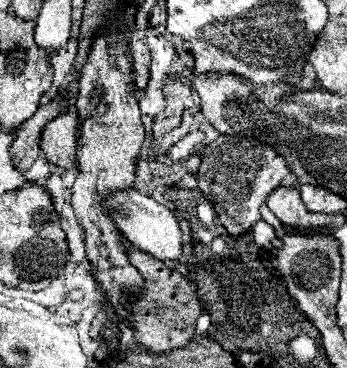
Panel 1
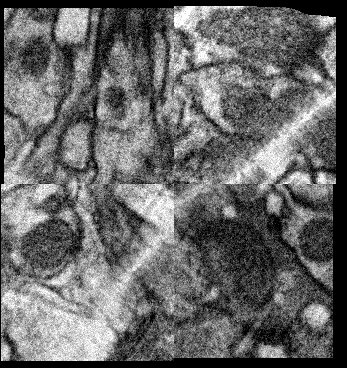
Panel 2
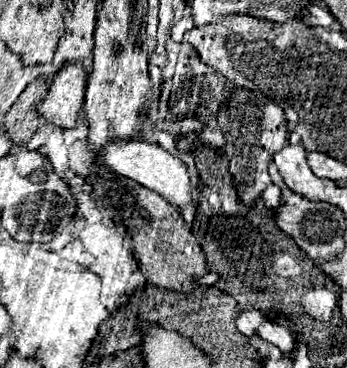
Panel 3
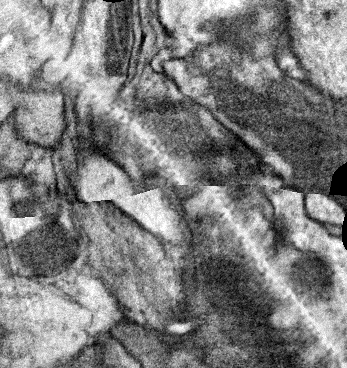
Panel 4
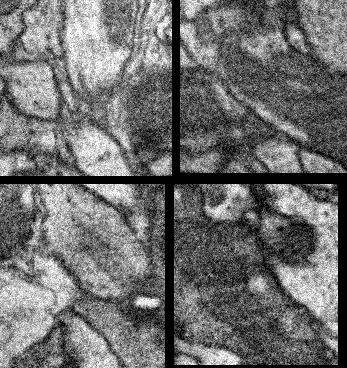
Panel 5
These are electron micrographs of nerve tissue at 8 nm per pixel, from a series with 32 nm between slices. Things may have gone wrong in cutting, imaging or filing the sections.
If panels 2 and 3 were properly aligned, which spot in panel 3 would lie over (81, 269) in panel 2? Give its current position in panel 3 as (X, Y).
(83, 229)

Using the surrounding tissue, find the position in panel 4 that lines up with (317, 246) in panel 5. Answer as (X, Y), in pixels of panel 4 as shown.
(331, 282)

